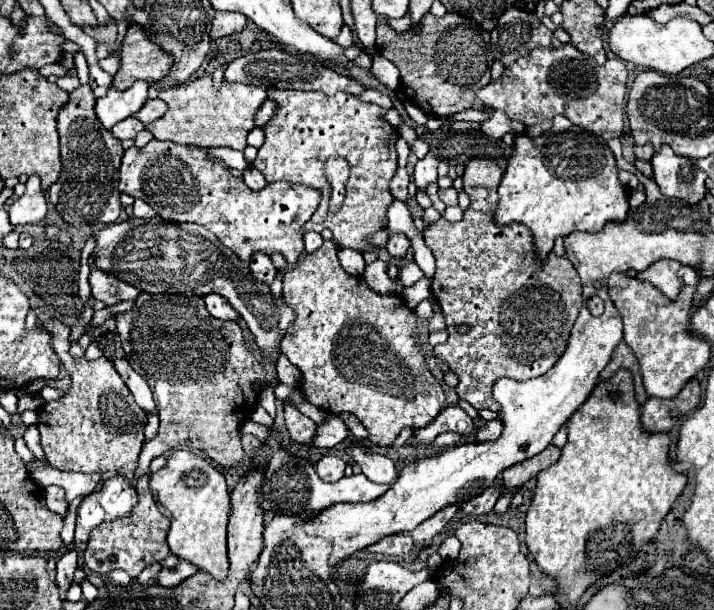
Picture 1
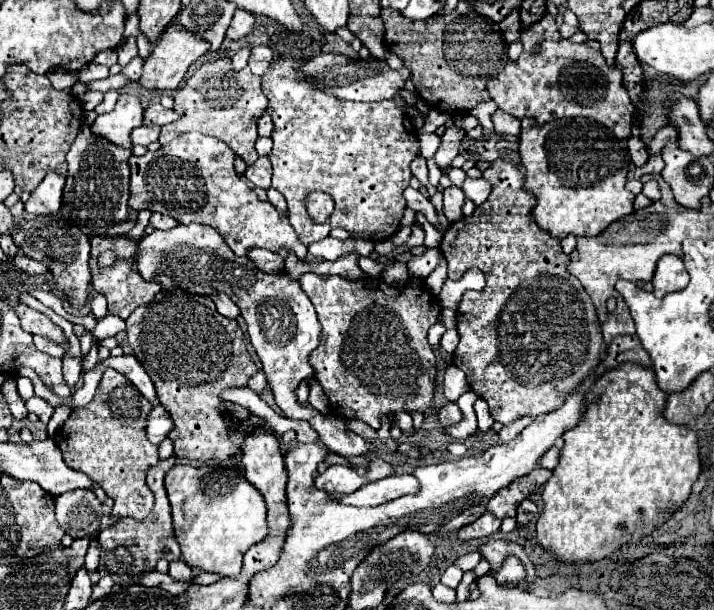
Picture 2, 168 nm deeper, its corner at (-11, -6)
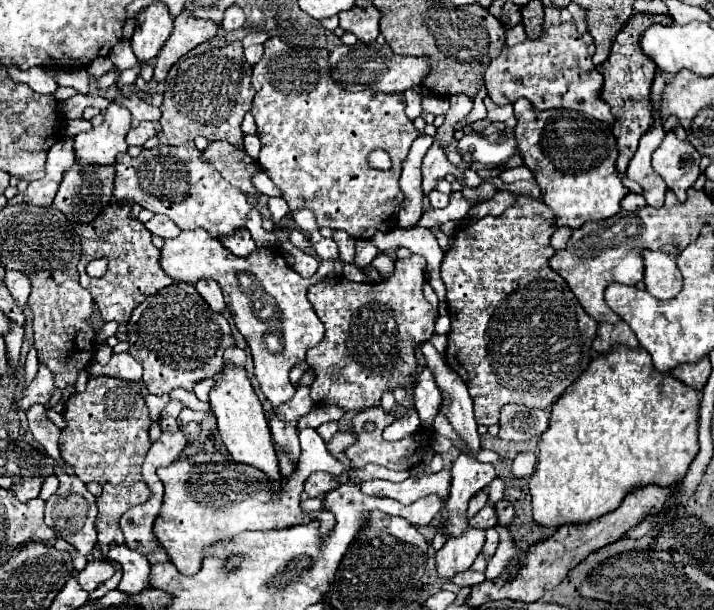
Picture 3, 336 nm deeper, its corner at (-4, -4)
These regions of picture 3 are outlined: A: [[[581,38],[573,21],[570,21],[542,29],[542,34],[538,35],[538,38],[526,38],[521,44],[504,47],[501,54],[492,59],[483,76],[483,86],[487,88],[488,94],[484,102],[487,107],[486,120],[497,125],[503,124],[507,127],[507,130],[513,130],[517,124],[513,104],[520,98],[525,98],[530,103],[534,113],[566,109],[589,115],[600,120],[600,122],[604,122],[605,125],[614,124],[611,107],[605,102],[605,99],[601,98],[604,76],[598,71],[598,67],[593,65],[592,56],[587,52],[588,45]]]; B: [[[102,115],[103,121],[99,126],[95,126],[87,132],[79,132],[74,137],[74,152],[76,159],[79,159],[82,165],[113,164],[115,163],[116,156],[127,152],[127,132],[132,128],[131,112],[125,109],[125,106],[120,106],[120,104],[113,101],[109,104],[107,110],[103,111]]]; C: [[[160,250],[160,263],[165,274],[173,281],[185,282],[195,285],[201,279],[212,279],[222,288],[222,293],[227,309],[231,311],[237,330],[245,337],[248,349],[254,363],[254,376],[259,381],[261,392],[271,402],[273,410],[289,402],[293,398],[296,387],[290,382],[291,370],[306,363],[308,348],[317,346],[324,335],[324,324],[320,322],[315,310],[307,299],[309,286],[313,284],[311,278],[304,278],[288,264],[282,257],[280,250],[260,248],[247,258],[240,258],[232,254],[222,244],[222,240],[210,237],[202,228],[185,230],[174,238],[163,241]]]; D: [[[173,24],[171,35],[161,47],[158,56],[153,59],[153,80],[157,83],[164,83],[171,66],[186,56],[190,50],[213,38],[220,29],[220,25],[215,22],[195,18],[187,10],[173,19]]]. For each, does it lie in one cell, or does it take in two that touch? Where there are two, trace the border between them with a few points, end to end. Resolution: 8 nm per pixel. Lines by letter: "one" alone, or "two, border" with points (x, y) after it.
A: two, border (487, 97), (498, 105), (512, 105)
B: one
C: one
D: one

